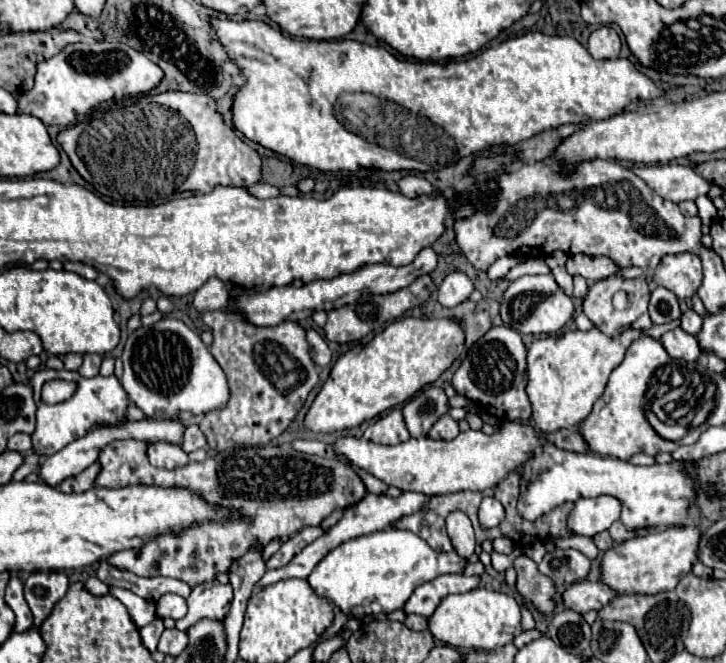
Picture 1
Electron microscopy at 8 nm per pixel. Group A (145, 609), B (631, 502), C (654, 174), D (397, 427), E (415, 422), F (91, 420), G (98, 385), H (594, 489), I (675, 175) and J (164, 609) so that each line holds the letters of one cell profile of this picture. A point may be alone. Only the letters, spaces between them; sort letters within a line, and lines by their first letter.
A
B H
C I
D
E
F G
J

